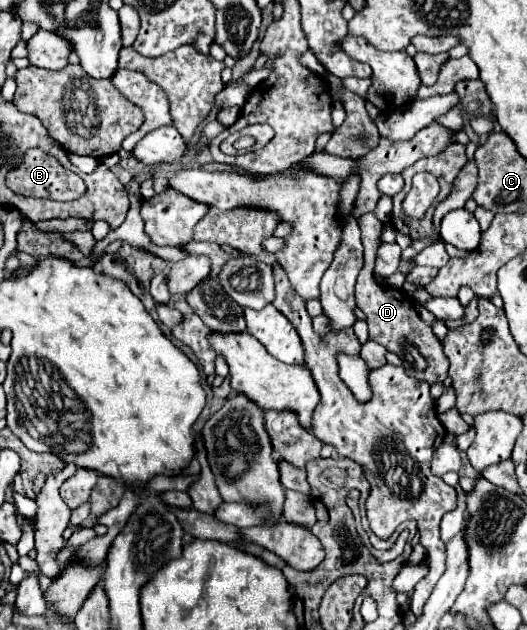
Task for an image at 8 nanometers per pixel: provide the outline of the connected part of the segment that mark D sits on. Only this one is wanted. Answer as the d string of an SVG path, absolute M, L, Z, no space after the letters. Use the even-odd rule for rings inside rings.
M367 212L361 216L359 226L361 226L361 242L365 248L365 266L357 278L357 284L355 284L355 302L367 316L369 338L373 342L385 346L389 352L395 352L397 356L401 356L403 368L409 376L419 378L419 380L427 380L429 384L445 380L449 362L443 354L443 346L441 346L439 338L433 334L431 326L419 318L411 298L403 290L373 282L371 262L375 262L375 250L379 246L379 232L381 232L383 224L375 218L373 212Z

